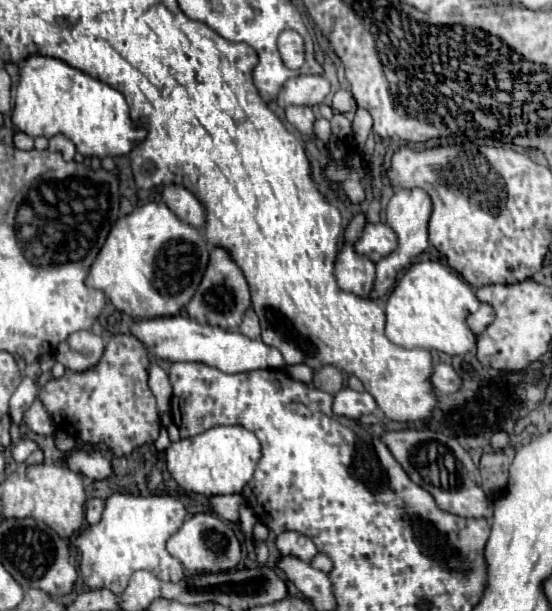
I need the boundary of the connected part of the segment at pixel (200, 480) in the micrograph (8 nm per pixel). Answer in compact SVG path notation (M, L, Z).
M216 426L194 438L172 442L166 450L168 472L176 484L188 492L204 496L242 492L242 488L252 480L260 456L262 450L258 438L244 426Z

